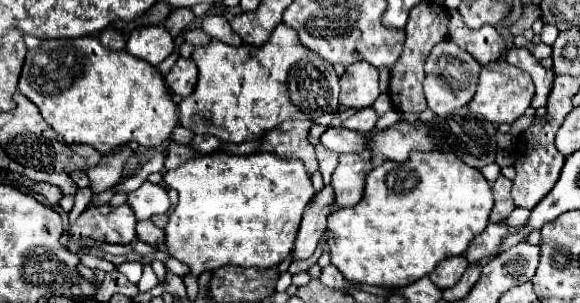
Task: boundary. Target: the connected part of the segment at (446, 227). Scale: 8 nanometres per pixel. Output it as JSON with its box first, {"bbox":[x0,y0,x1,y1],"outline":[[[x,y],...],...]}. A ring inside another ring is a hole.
{"bbox":[326,153,494,287],"outline":[[[414,153],[406,163],[384,161],[366,177],[362,201],[348,209],[336,209],[328,215],[326,243],[332,255],[332,265],[352,283],[406,287],[428,275],[442,259],[462,255],[474,235],[484,231],[494,199],[484,175],[468,167],[462,159],[450,153]]]}

